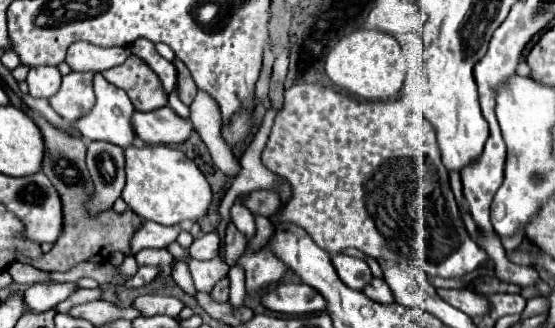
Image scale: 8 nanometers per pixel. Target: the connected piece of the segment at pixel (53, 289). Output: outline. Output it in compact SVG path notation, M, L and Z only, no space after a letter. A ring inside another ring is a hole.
M40 282L24 290L24 300L30 310L46 312L56 304L66 300L76 290L76 284L58 284L58 282Z

